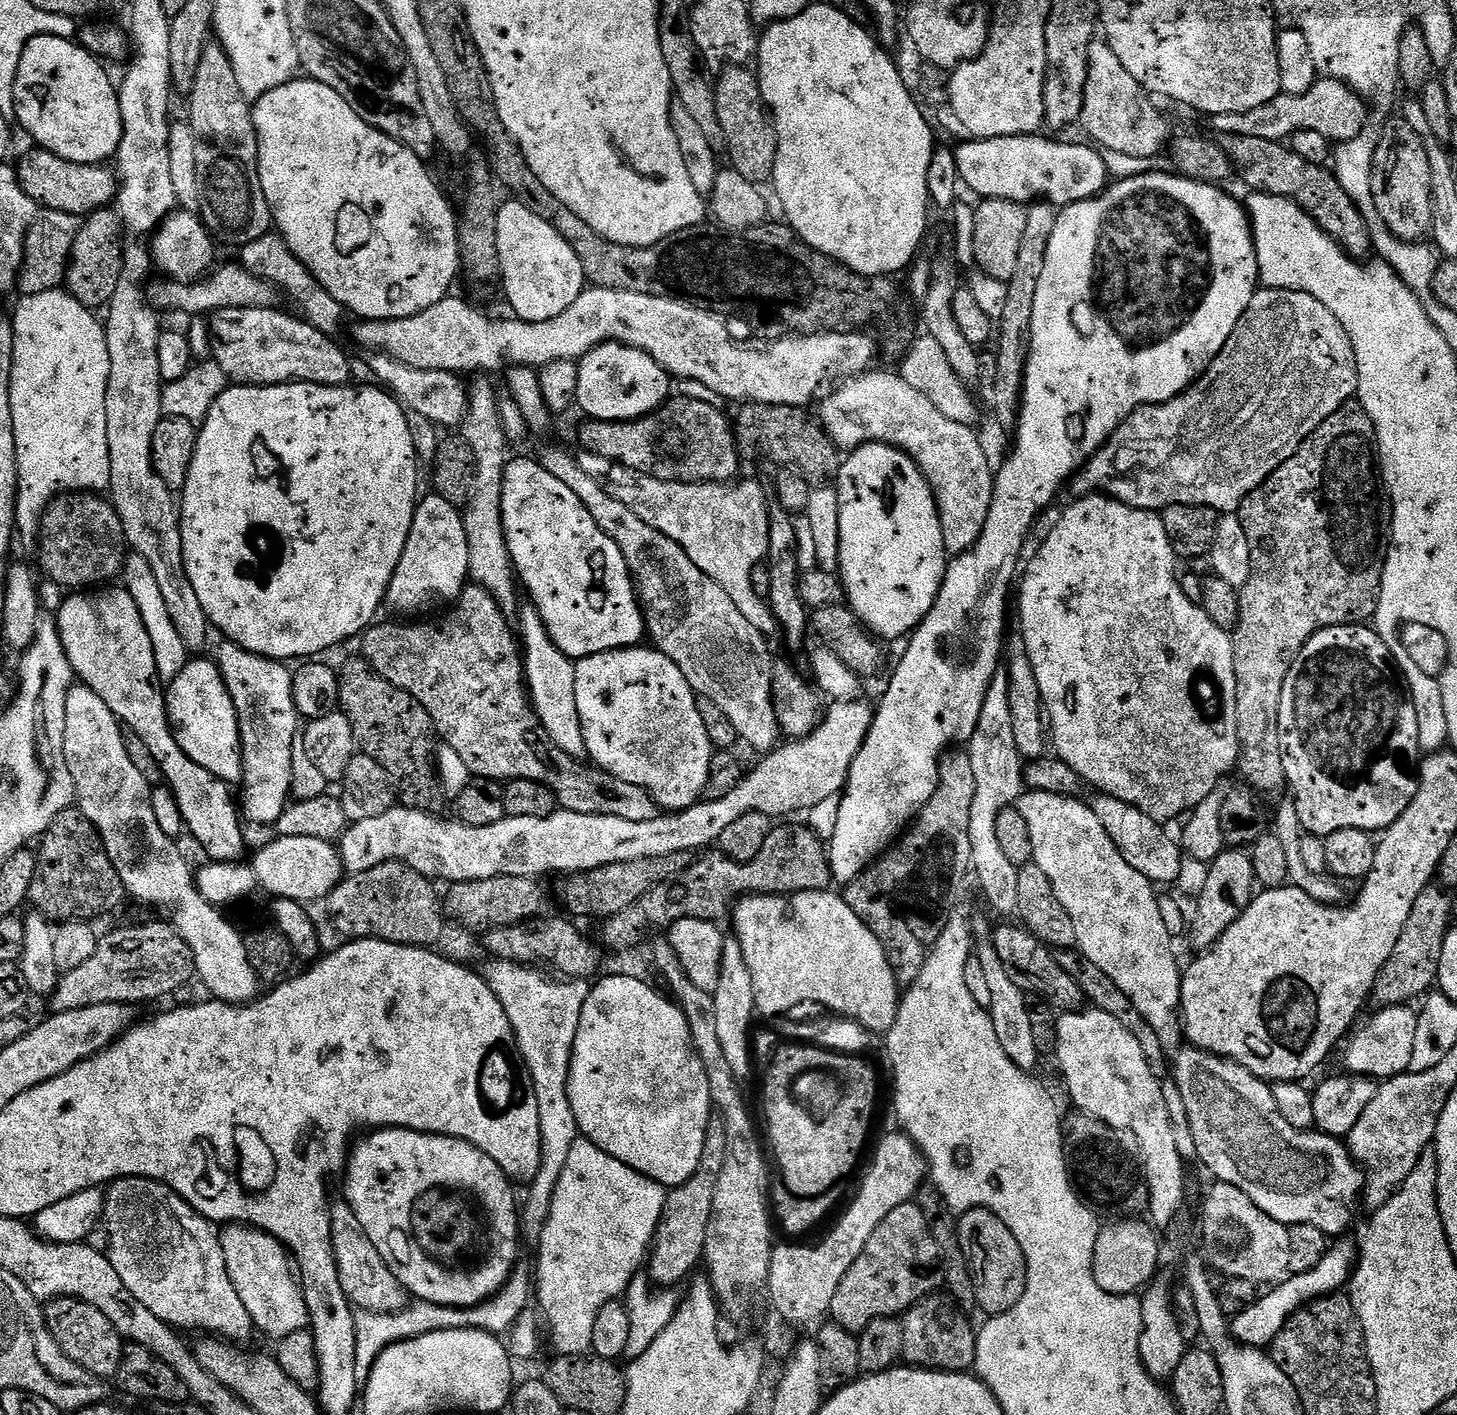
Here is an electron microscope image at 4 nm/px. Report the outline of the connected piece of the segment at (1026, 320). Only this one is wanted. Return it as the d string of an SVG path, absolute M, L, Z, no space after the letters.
M1033 202L1027 205L1026 230L1022 234L1022 243L1018 250L1018 263L1014 269L1014 278L1006 281L1008 285L1007 303L998 321L998 339L996 344L996 385L992 388L992 408L996 411L996 420L1008 430L1015 429L1020 415L1020 395L1024 393L1024 375L1028 365L1028 351L1032 348L1032 323L1034 322L1034 294L1038 294L1038 278L1042 278L1042 266L1046 266L1046 250L1050 238L1054 235L1054 226L1058 226L1060 217L1057 205L1047 202Z

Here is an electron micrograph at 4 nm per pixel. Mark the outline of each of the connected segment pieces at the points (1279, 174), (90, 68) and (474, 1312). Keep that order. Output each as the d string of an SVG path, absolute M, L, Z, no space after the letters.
M1226 134L1219 137L1218 143L1222 150L1226 150L1233 169L1245 168L1246 171L1252 172L1251 191L1293 200L1353 257L1364 258L1373 251L1369 221L1357 210L1346 190L1342 190L1335 171L1314 162L1306 162L1306 158L1299 156L1291 146L1278 140Z
M39 36L22 50L14 82L15 123L18 122L36 139L39 147L75 164L104 164L111 161L122 142L122 110L117 85L93 53L75 39L63 36Z
M524 1258L517 1263L510 1278L492 1297L473 1308L447 1308L434 1302L416 1300L411 1306L404 1307L401 1312L357 1311L354 1318L356 1381L360 1386L368 1383L374 1362L384 1353L384 1349L392 1344L412 1340L415 1336L424 1336L427 1332L442 1330L482 1330L493 1334L508 1334L518 1321L518 1316L532 1303L532 1264Z

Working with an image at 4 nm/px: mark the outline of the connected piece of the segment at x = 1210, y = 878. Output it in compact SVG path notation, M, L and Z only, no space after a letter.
M1226 848L1208 865L1205 889L1197 896L1196 908L1190 914L1186 937L1196 952L1205 952L1215 947L1221 935L1241 917L1252 901L1256 886L1251 855L1243 849Z

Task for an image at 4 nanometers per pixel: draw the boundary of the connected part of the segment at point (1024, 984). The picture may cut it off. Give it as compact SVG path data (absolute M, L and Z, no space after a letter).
M1012 922L1001 923L1004 925L997 932L995 929L991 933L990 942L995 946L998 958L1002 958L1002 966L1006 966L1010 978L1014 978L1016 985L1025 994L1043 998L1053 1009L1079 1009L1085 1003L1082 990L1078 986L1078 982L1074 982L1074 978L1070 978L1070 974L1066 974L1062 970L1062 966L1058 966L1053 949L1049 948L1047 944L1043 944L1027 928L1008 923Z

